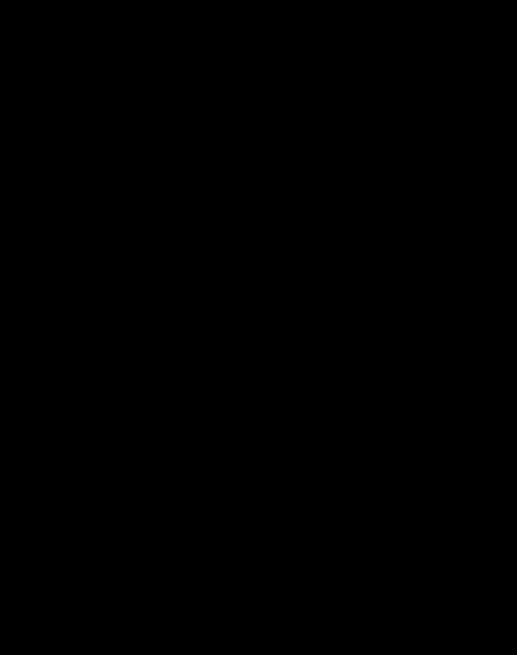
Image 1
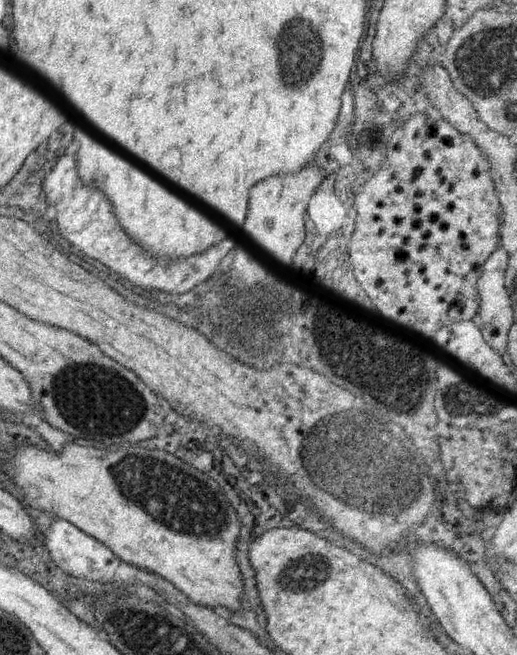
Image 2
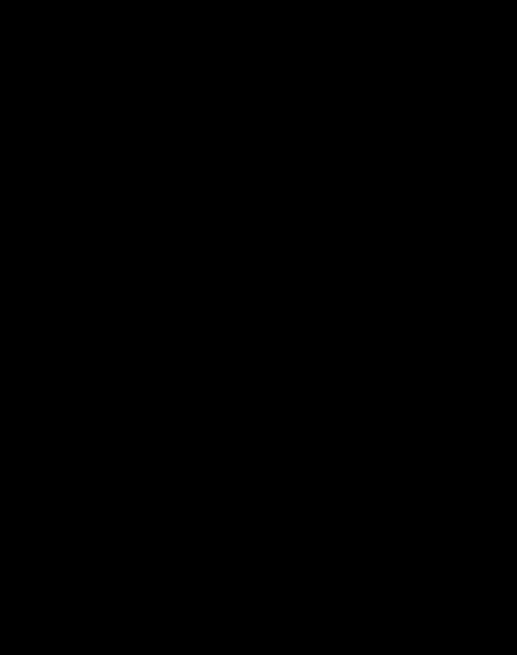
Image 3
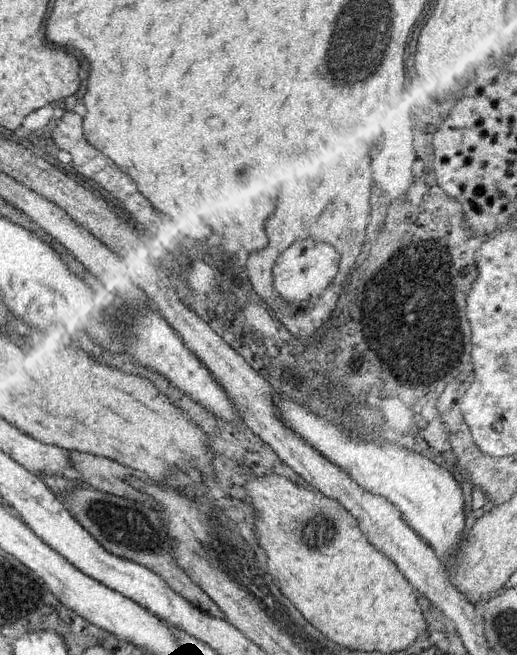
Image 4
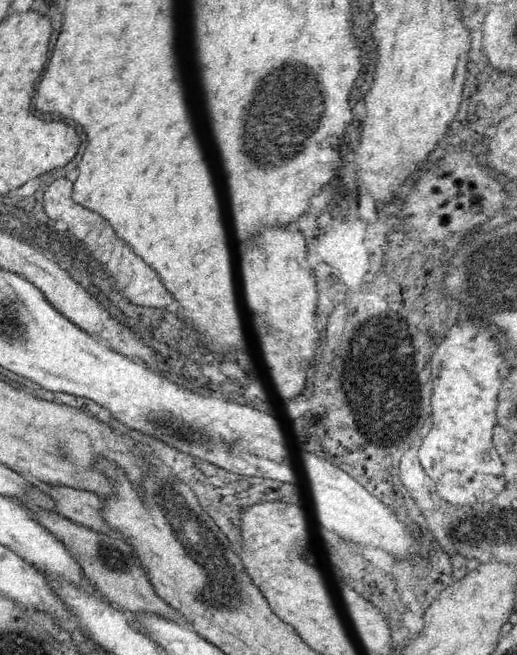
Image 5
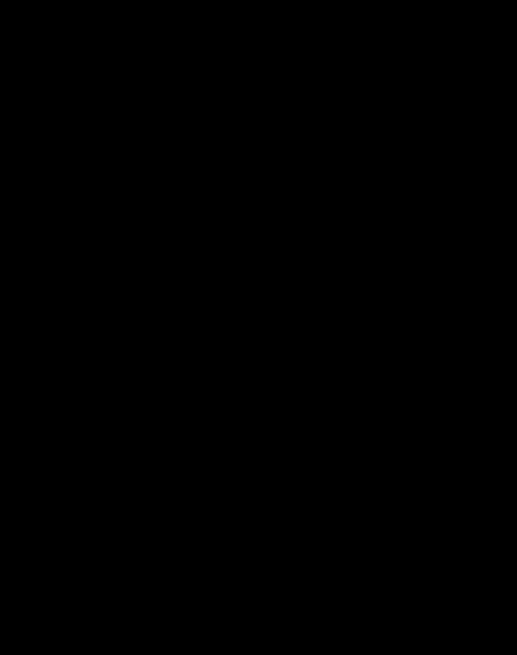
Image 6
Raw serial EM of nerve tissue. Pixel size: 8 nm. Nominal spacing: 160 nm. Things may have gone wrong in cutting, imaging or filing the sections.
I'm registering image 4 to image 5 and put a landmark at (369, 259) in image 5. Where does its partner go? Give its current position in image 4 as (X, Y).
(416, 197)

